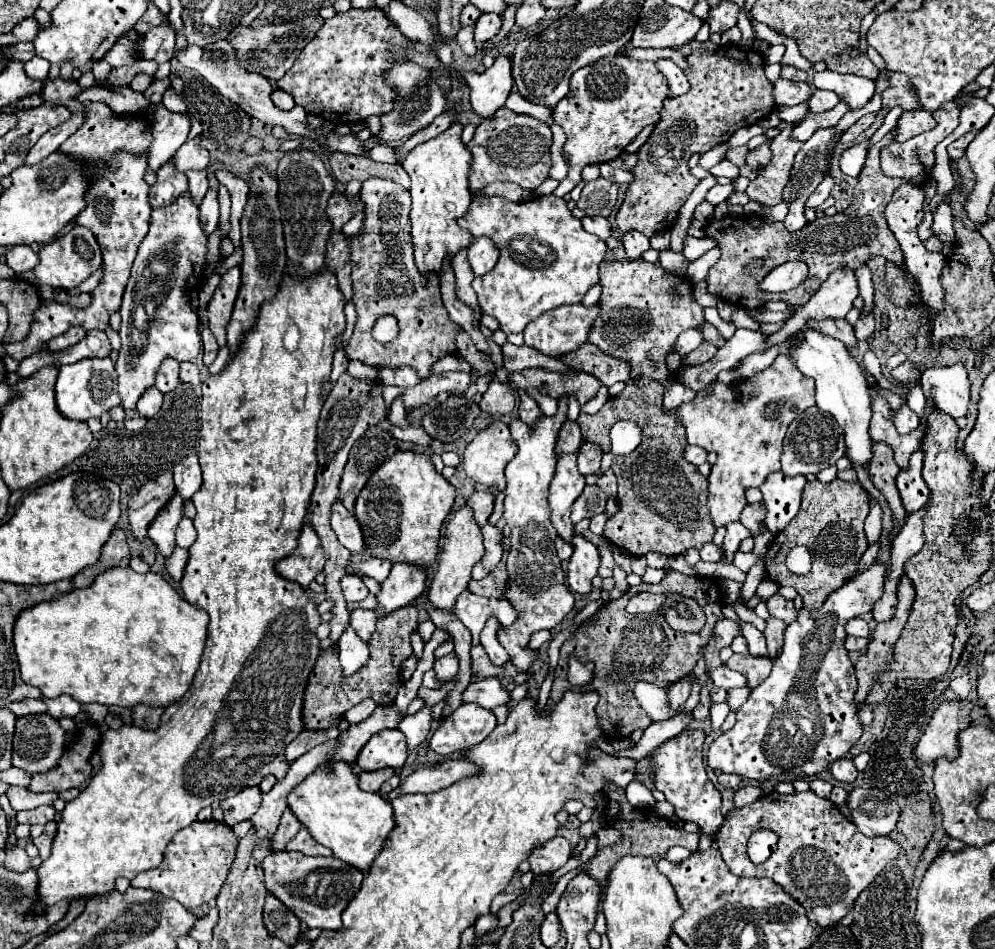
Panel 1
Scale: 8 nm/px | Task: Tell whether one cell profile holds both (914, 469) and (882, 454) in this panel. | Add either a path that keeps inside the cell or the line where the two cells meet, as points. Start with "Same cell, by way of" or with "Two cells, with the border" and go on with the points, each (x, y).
Two cells, with the border (902, 469), (899, 472), (899, 475), (897, 476), (896, 485), (899, 489), (903, 506), (905, 507), (905, 510), (907, 511), (908, 515)

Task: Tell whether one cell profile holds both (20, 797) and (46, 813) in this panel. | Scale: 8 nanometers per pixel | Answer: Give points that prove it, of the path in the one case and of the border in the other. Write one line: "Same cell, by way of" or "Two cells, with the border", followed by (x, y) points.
Two cells, with the border (17, 812), (27, 811), (28, 809), (35, 809), (42, 805), (53, 805)

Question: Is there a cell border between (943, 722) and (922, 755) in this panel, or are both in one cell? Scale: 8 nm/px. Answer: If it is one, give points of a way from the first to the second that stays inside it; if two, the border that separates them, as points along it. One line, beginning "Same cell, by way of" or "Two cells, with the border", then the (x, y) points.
Same cell, by way of (929, 738)

